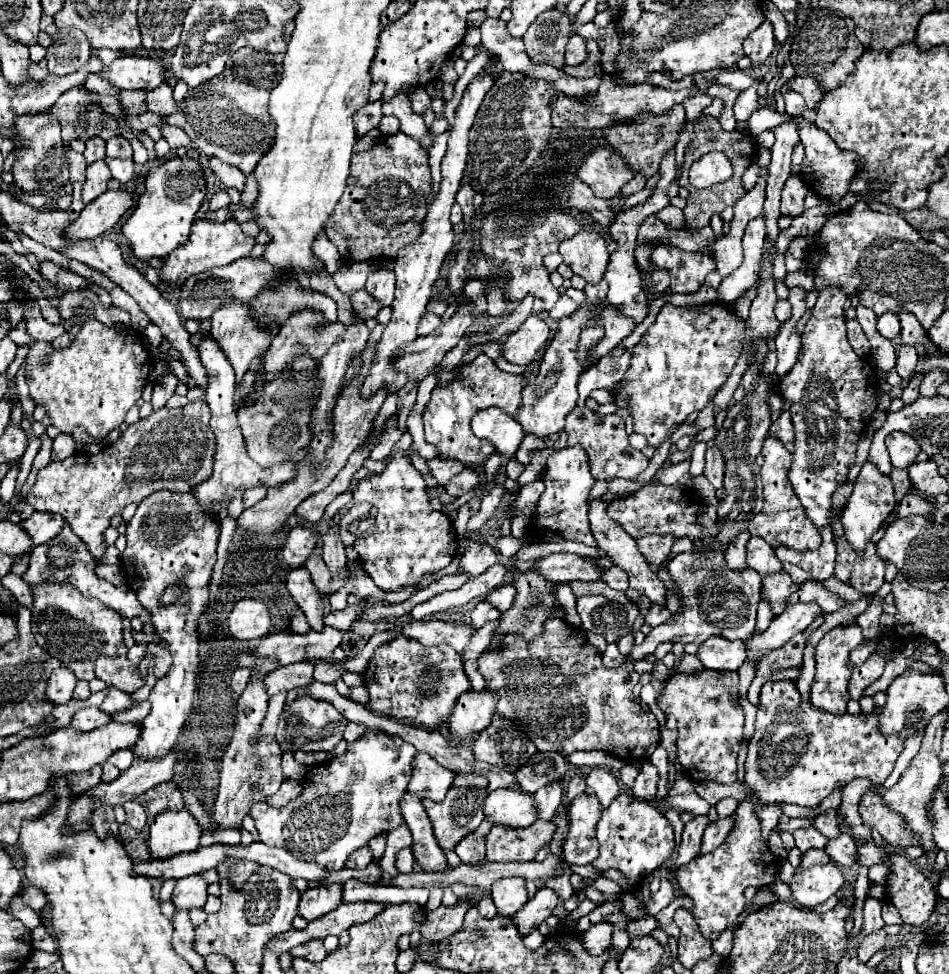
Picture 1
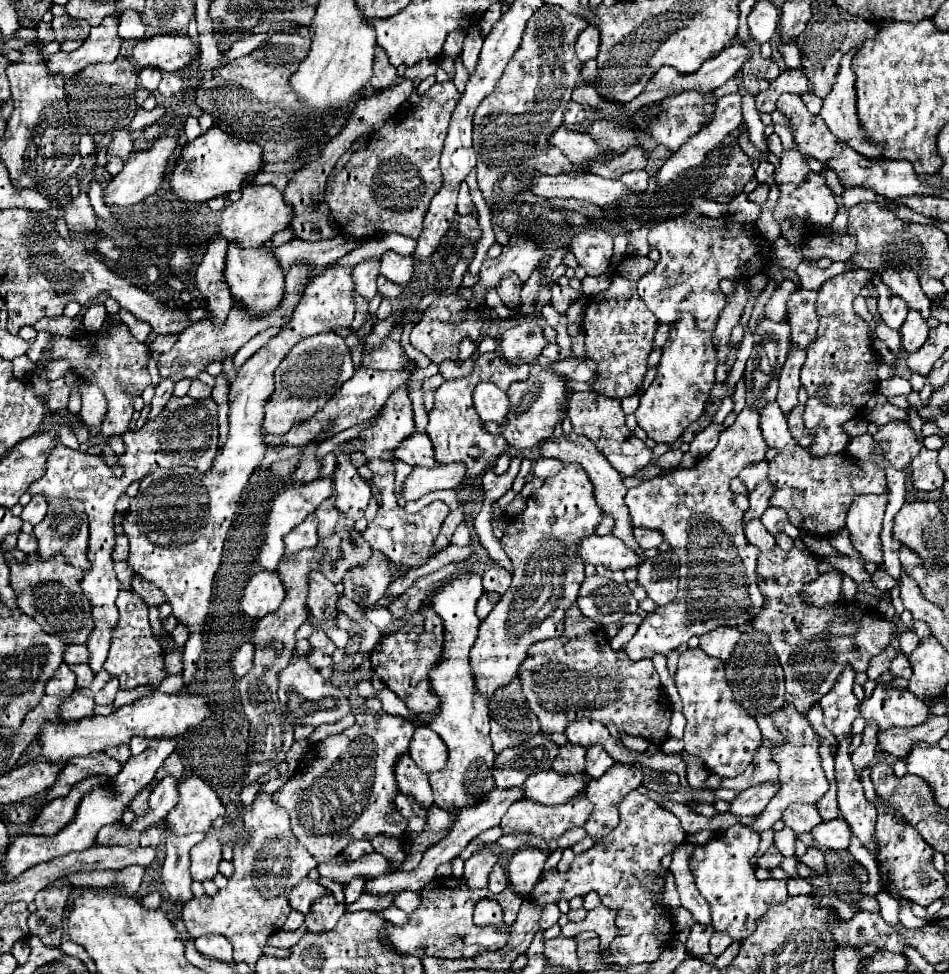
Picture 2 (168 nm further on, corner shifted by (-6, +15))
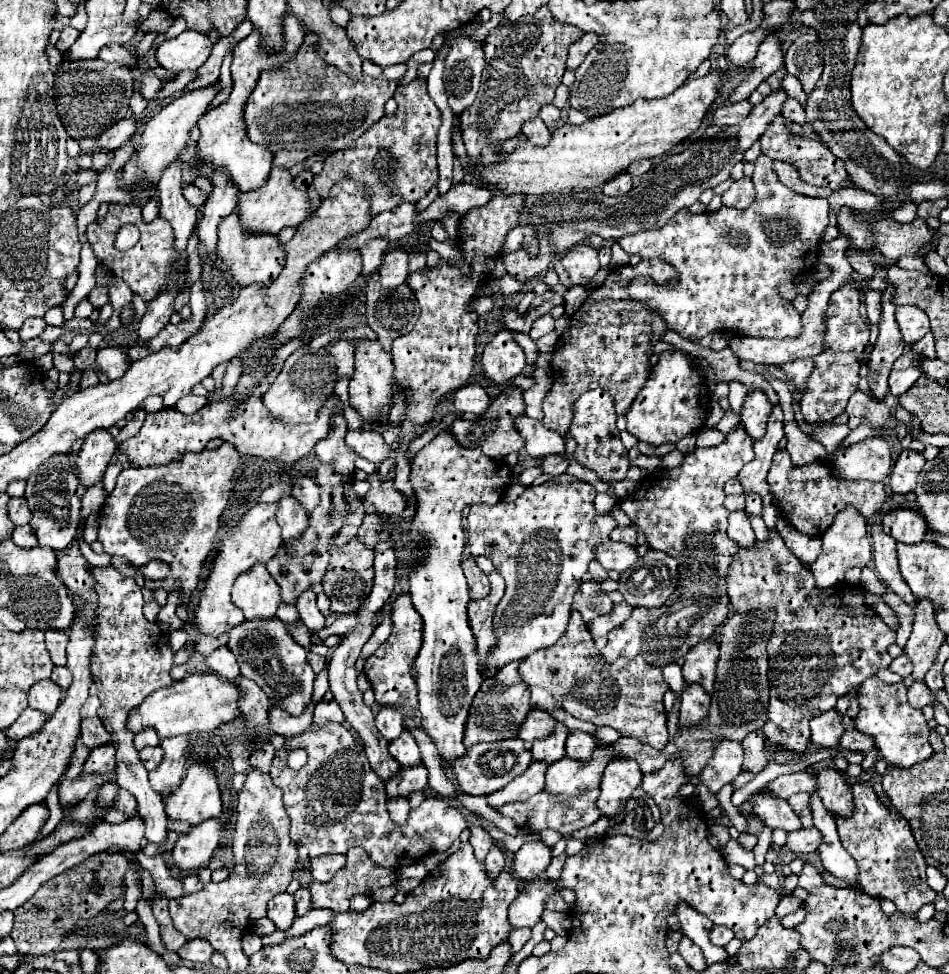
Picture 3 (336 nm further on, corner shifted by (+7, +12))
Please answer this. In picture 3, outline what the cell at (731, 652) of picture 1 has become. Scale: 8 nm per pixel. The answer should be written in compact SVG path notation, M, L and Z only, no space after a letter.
M704 640L690 648L686 654L686 664L682 666L684 684L700 684L706 694L714 692L716 680L716 662L718 662L718 644L714 640Z

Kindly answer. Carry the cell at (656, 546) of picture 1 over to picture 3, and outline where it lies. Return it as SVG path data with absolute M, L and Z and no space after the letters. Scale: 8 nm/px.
M614 528L612 534L610 534L612 540L620 540L620 542L626 542L626 544L636 544L636 530L634 528Z

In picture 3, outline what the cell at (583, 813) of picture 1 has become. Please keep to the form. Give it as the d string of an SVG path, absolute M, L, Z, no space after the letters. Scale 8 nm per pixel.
M616 758L604 770L598 808L604 816L618 816L636 788L642 786L642 770L636 760Z

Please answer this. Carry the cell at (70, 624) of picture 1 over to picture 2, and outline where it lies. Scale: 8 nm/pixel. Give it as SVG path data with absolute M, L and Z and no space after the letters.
M27 555L27 561L23 565L15 561L7 563L11 569L9 583L17 593L19 609L31 615L41 625L41 629L45 629L45 633L61 637L61 641L65 641L67 645L87 645L87 639L95 629L95 621L91 615L89 599L81 591L83 569L67 565L65 561L61 561L61 557L53 557L53 561L41 561L35 555Z

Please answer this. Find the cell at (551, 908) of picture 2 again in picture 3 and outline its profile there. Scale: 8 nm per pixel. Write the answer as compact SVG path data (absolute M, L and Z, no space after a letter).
M514 928L510 932L510 938L508 938L510 948L512 948L512 954L520 952L522 946L528 942L528 938L530 938L530 928Z

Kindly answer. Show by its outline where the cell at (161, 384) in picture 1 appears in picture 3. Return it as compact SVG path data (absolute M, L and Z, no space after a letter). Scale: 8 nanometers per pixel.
M138 410L136 414L134 414L134 418L120 430L120 434L118 436L114 436L114 442L116 444L120 444L120 442L124 442L124 440L128 440L128 438L132 438L132 436L136 436L136 432L140 430L140 426L142 426L142 422L144 422L144 418L146 418L146 412L144 410Z

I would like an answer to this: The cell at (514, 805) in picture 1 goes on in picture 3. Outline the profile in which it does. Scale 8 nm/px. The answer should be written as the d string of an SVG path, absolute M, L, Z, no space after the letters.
M596 746L590 762L586 762L586 764L582 764L570 756L564 756L548 768L544 790L556 792L556 794L588 792L588 790L600 786L604 768L614 756L616 756L616 752L612 746L608 746L608 748Z

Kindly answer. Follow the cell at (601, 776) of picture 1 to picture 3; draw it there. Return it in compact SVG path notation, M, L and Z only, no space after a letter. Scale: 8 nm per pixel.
M570 730L568 738L566 738L566 754L578 760L588 760L588 756L592 754L592 748L596 748L594 738L588 732L580 732L580 730Z

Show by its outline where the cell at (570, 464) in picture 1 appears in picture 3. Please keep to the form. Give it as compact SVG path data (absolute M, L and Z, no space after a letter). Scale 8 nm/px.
M560 474L556 476L552 482L544 482L540 486L530 486L522 496L518 496L514 502L498 502L494 506L488 506L488 504L474 504L470 508L470 514L468 514L468 546L470 546L470 554L474 556L474 552L484 552L486 558L492 560L492 564L496 566L496 570L502 574L504 582L506 582L506 592L504 592L504 598L500 600L498 608L496 608L496 614L494 614L494 628L496 628L496 636L498 636L498 642L496 642L496 648L492 652L488 652L488 660L486 664L488 666L504 666L512 660L524 660L526 656L530 656L532 652L540 650L540 648L548 648L552 646L566 630L566 624L568 624L568 618L570 618L570 606L572 606L572 598L578 590L578 586L582 584L582 574L588 570L588 564L590 560L596 558L596 548L604 542L608 542L608 536L610 532L618 526L614 516L612 514L598 514L596 508L594 508L594 496L596 496L596 490L594 486L590 484L584 484L584 482L578 482L574 476L568 476L568 474Z

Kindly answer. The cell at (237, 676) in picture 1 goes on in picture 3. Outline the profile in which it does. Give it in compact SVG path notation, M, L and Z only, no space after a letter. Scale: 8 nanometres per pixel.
M220 646L218 650L214 650L210 656L206 656L206 666L216 672L218 676L224 676L228 680L236 680L240 676L240 670L238 670L238 662L234 658L234 654L226 648L226 646Z

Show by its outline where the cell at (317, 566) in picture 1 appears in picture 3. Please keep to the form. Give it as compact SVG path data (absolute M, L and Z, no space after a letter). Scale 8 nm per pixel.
M302 476L300 480L292 480L290 486L292 486L292 496L294 496L296 500L300 500L300 504L302 504L308 512L312 512L312 508L316 508L316 502L320 502L318 484L314 482L314 478Z

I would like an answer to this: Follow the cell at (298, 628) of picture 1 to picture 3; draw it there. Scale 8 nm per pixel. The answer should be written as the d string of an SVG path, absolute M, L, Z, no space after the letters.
M282 496L278 502L276 520L282 528L282 538L290 540L308 528L308 512L294 496Z

